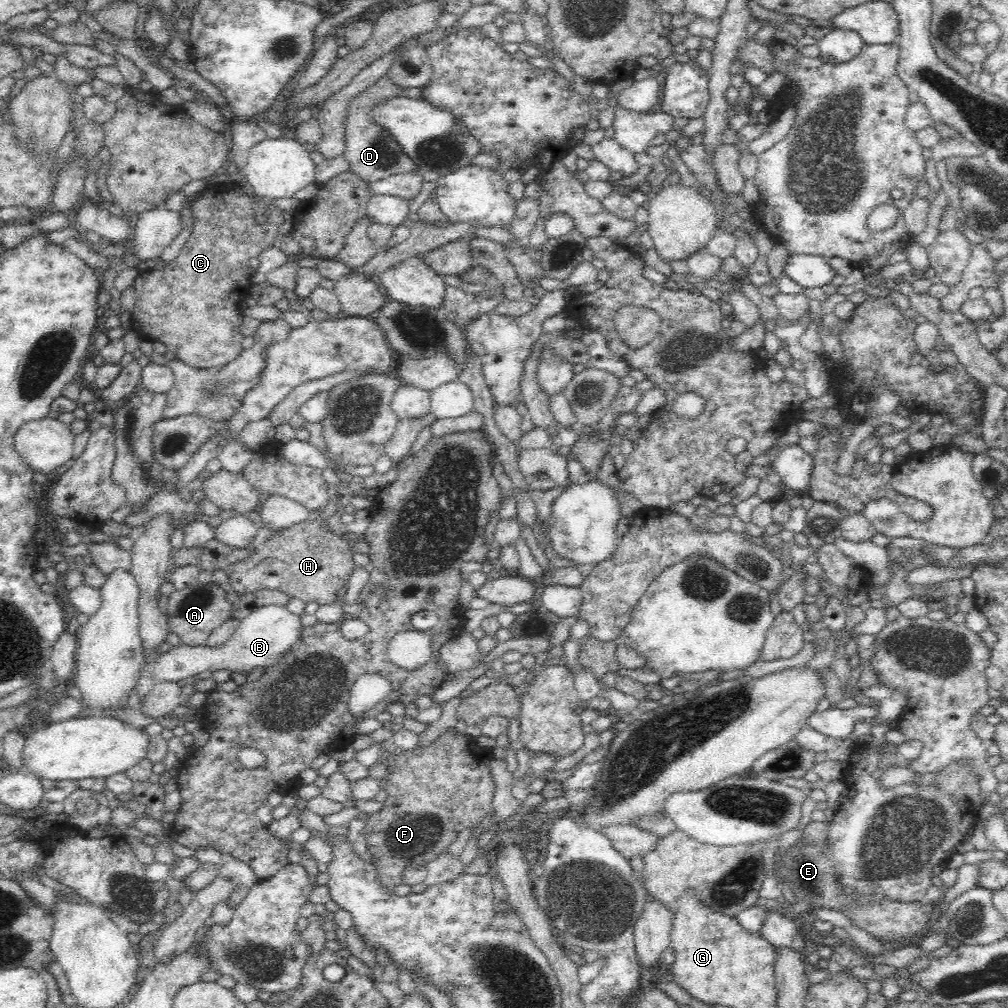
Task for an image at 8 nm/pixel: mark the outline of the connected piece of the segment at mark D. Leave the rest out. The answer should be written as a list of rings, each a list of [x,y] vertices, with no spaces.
[[[384,76],[380,81],[368,86],[366,90],[350,100],[344,122],[344,158],[349,164],[350,172],[368,184],[378,182],[378,180],[388,178],[389,176],[418,171],[415,162],[402,151],[402,147],[398,145],[398,141],[392,136],[392,133],[388,129],[384,129],[384,126],[378,124],[378,121],[374,119],[374,108],[378,104],[382,104],[386,100],[404,98],[403,91],[405,89],[388,79],[388,76]]]

